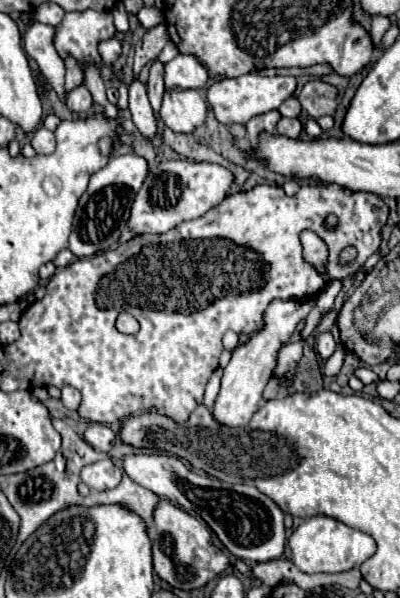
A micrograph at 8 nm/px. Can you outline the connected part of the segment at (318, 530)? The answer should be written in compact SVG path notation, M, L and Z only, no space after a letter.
M315 515L305 519L289 537L293 563L305 573L341 573L353 567L361 567L375 553L375 539L359 529L353 529L333 517Z

